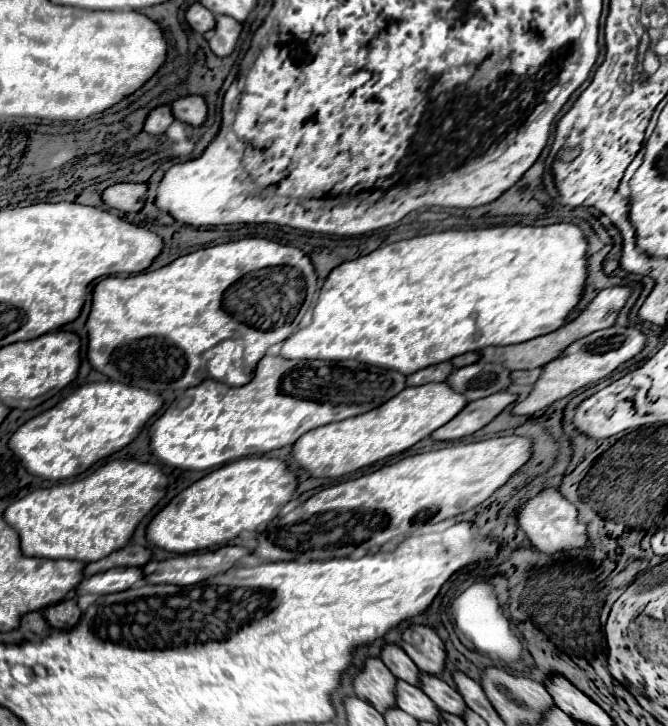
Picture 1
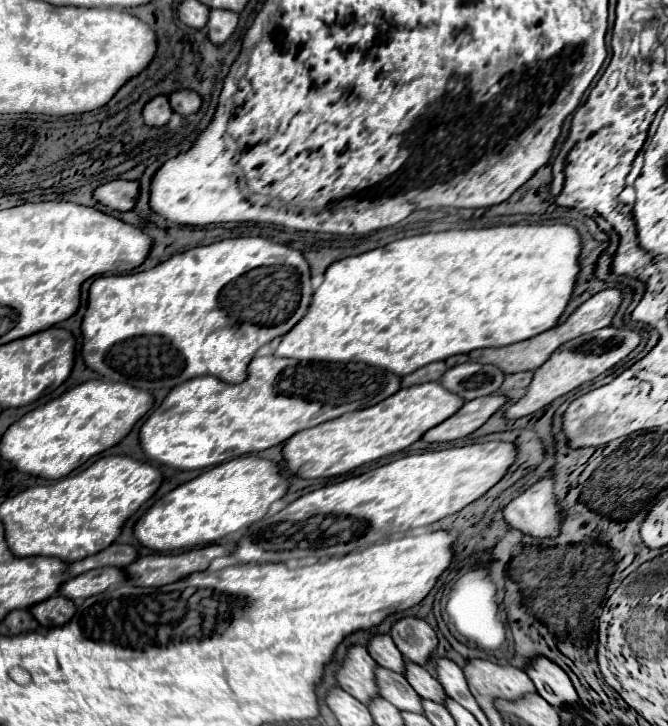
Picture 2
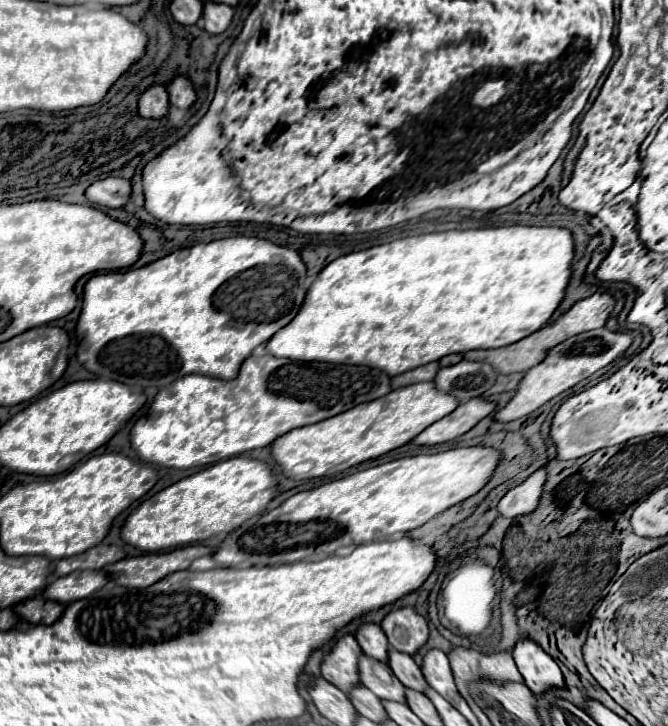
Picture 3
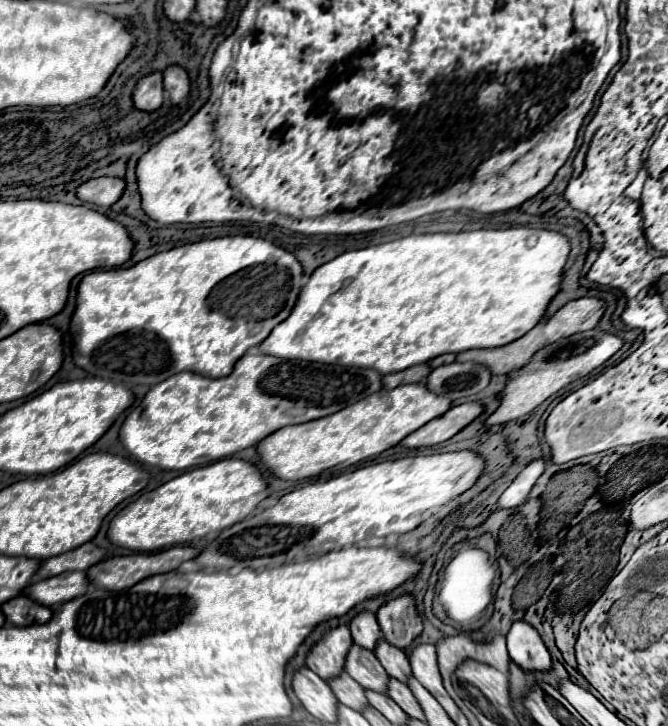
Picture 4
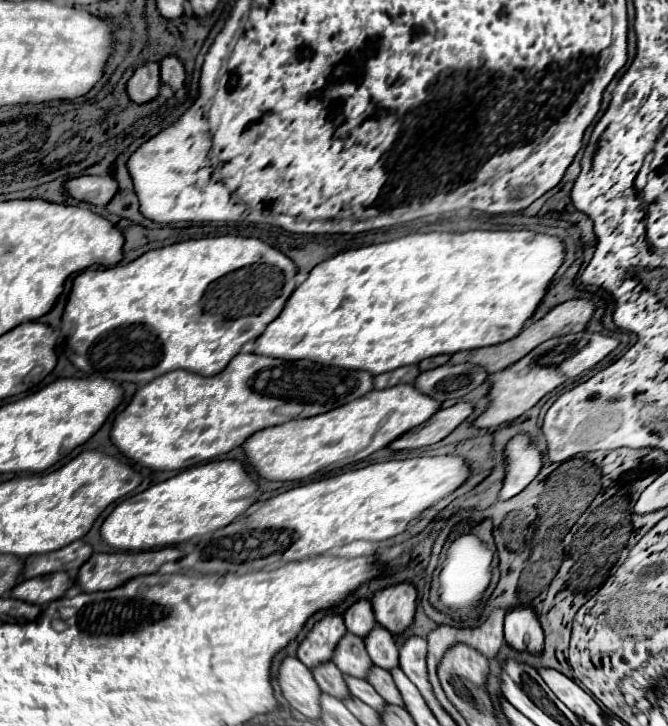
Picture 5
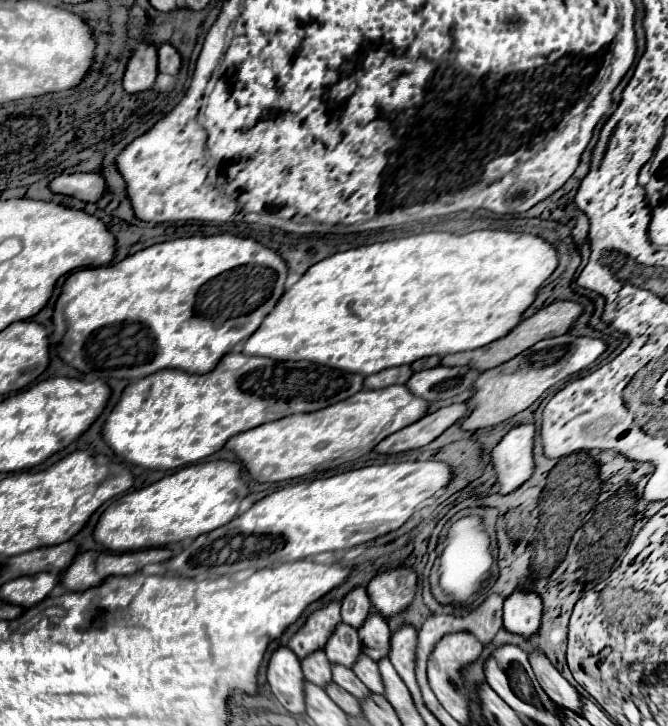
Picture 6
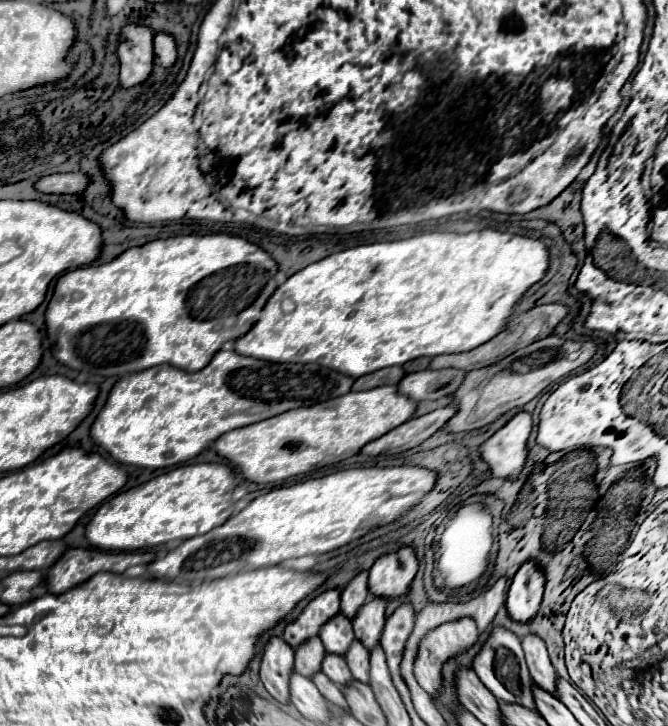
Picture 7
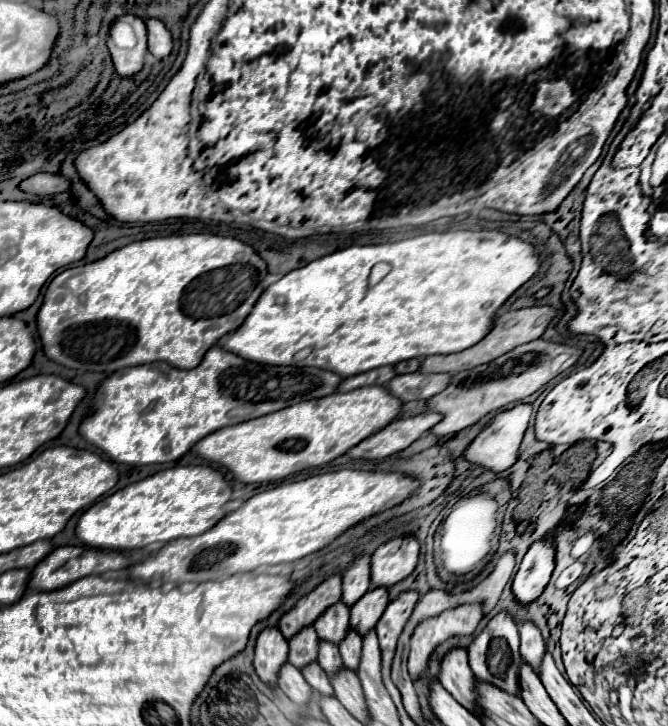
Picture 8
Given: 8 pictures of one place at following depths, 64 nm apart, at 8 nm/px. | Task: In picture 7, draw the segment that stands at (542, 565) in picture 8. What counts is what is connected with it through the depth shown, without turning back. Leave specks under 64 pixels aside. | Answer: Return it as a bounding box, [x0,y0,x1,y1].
[506,558,546,622]

